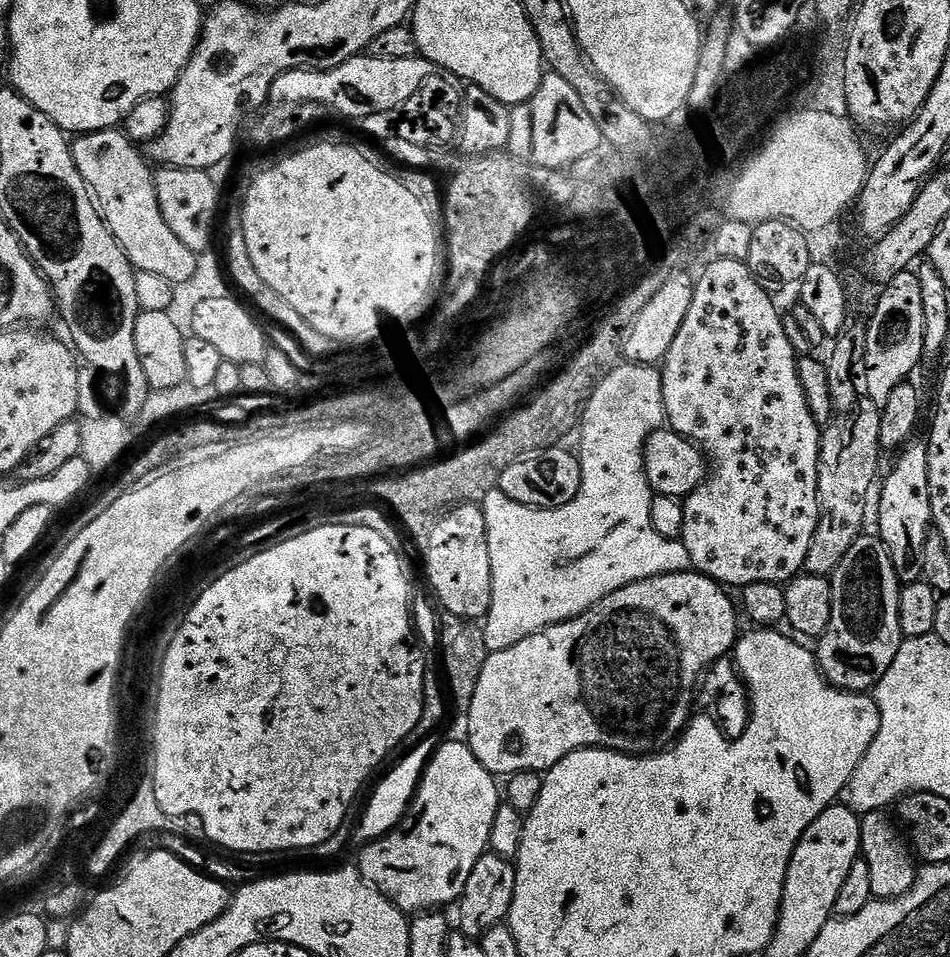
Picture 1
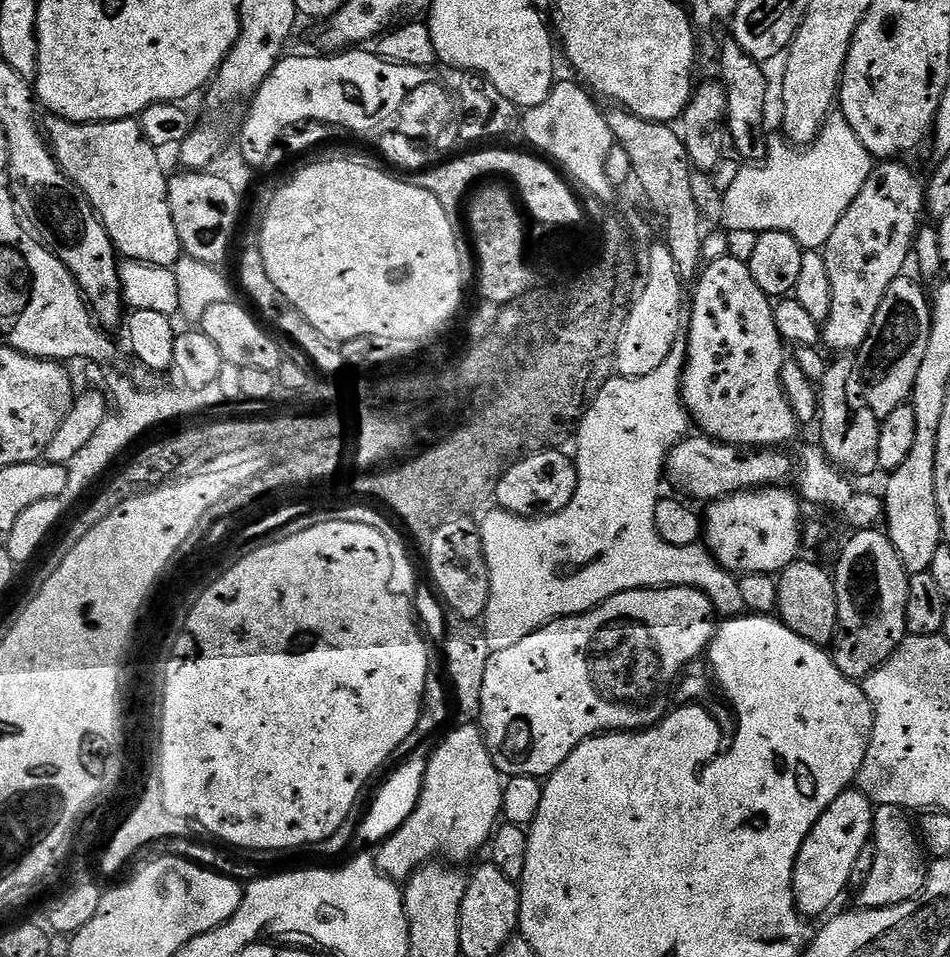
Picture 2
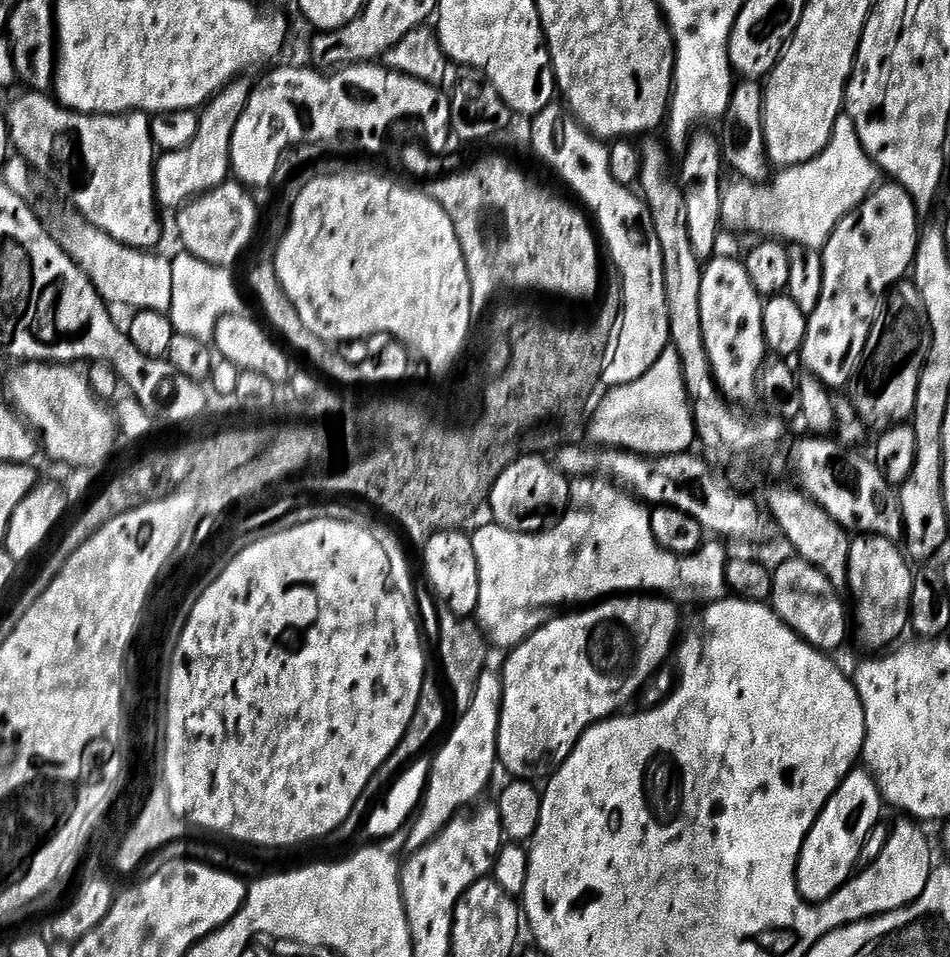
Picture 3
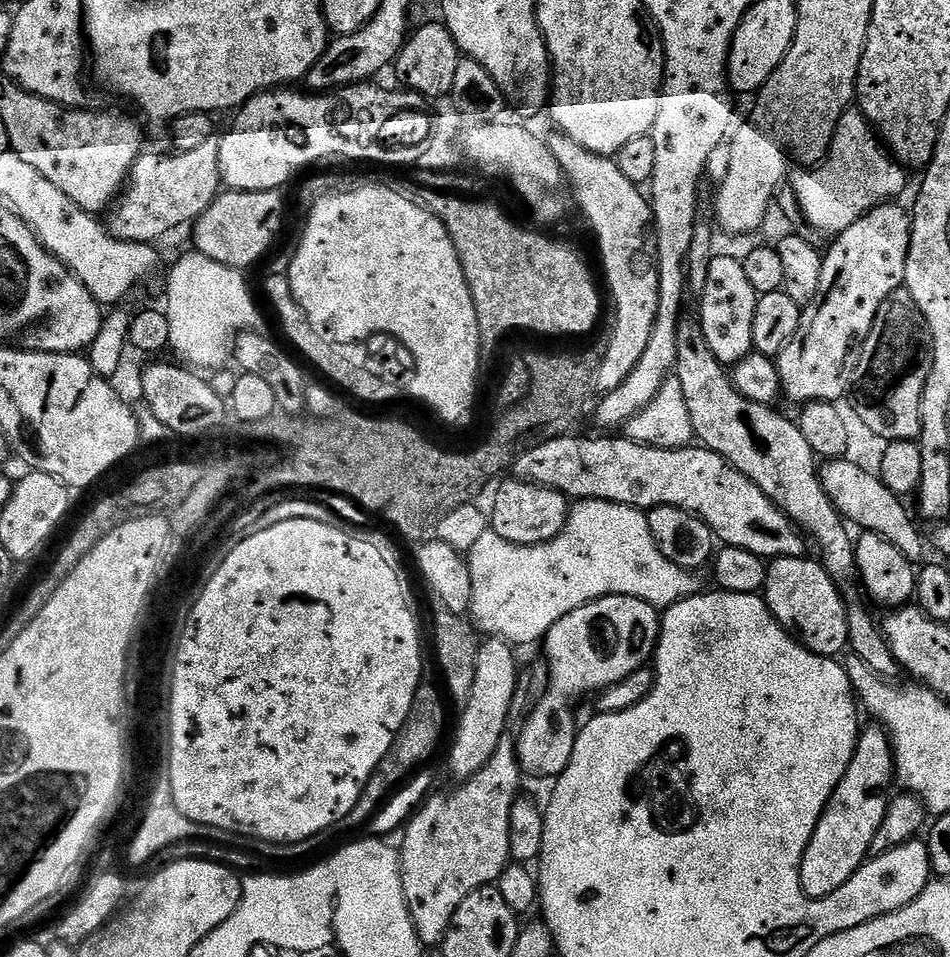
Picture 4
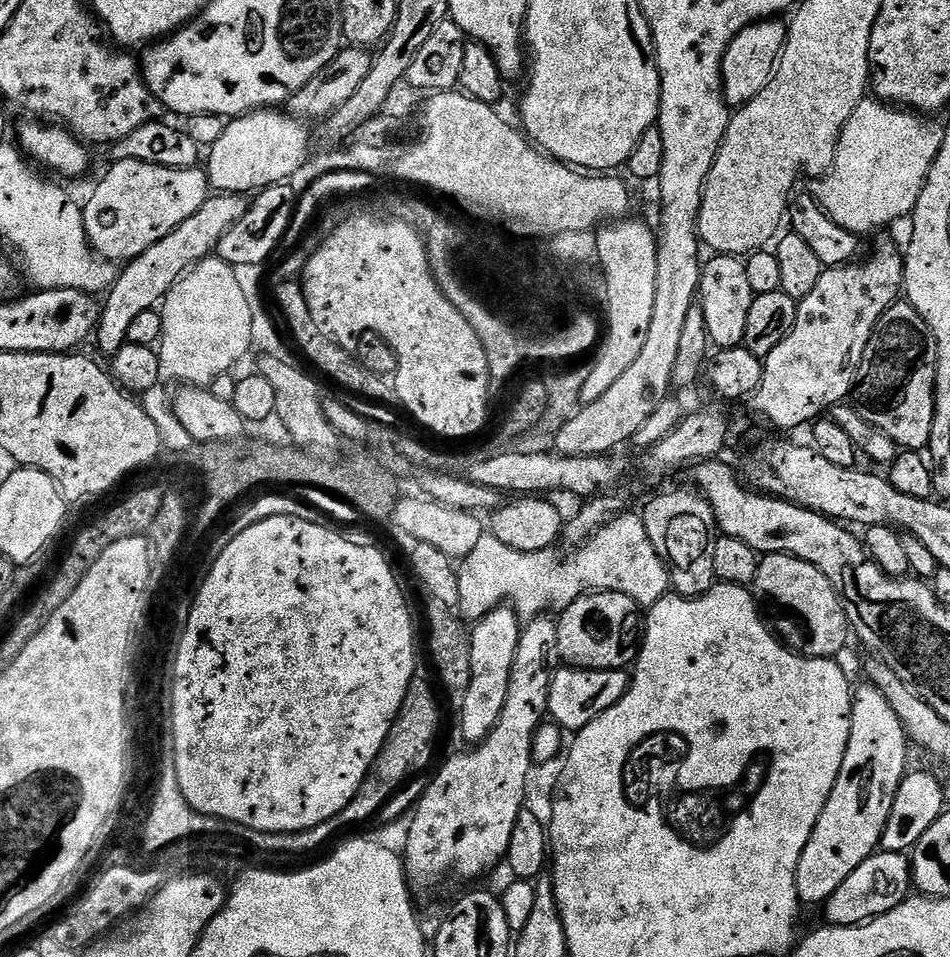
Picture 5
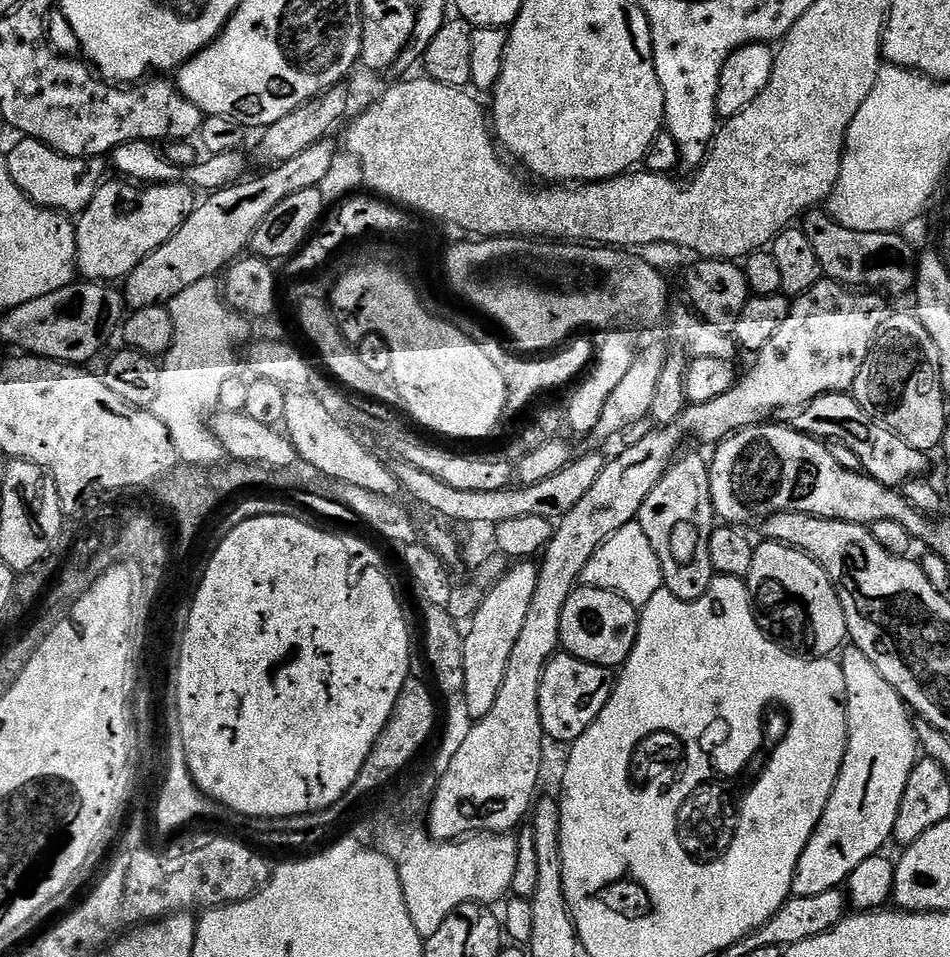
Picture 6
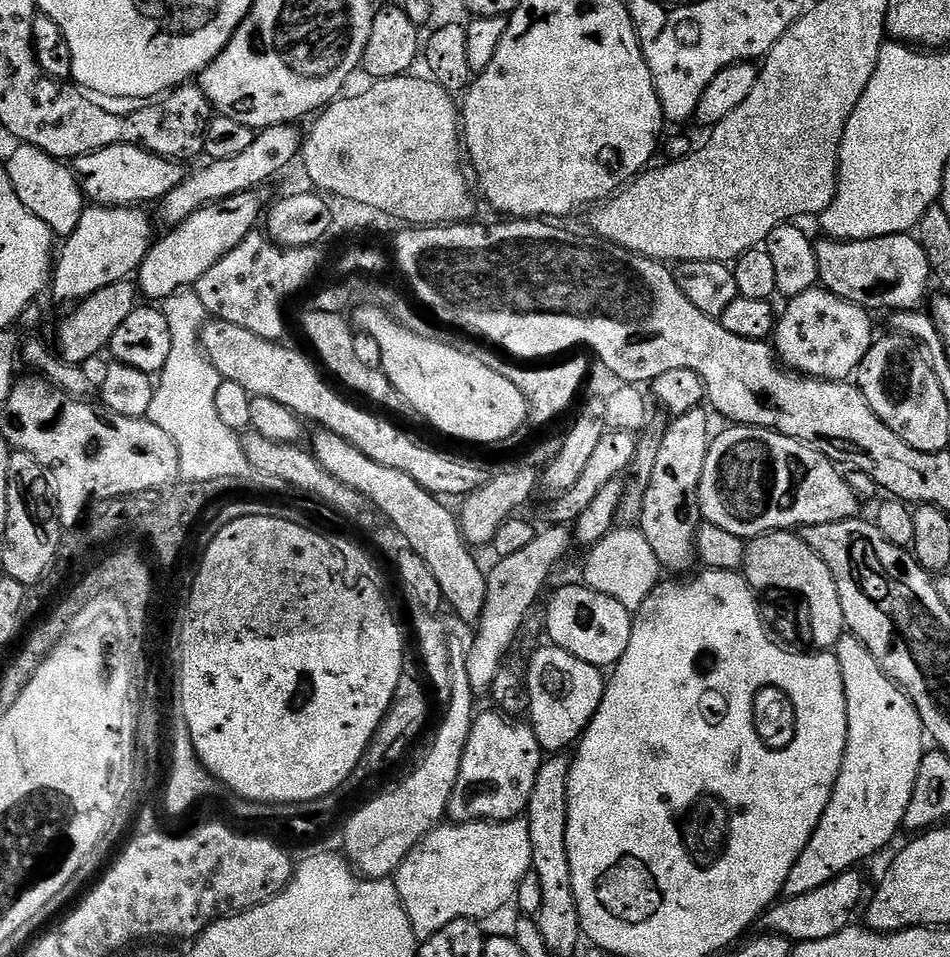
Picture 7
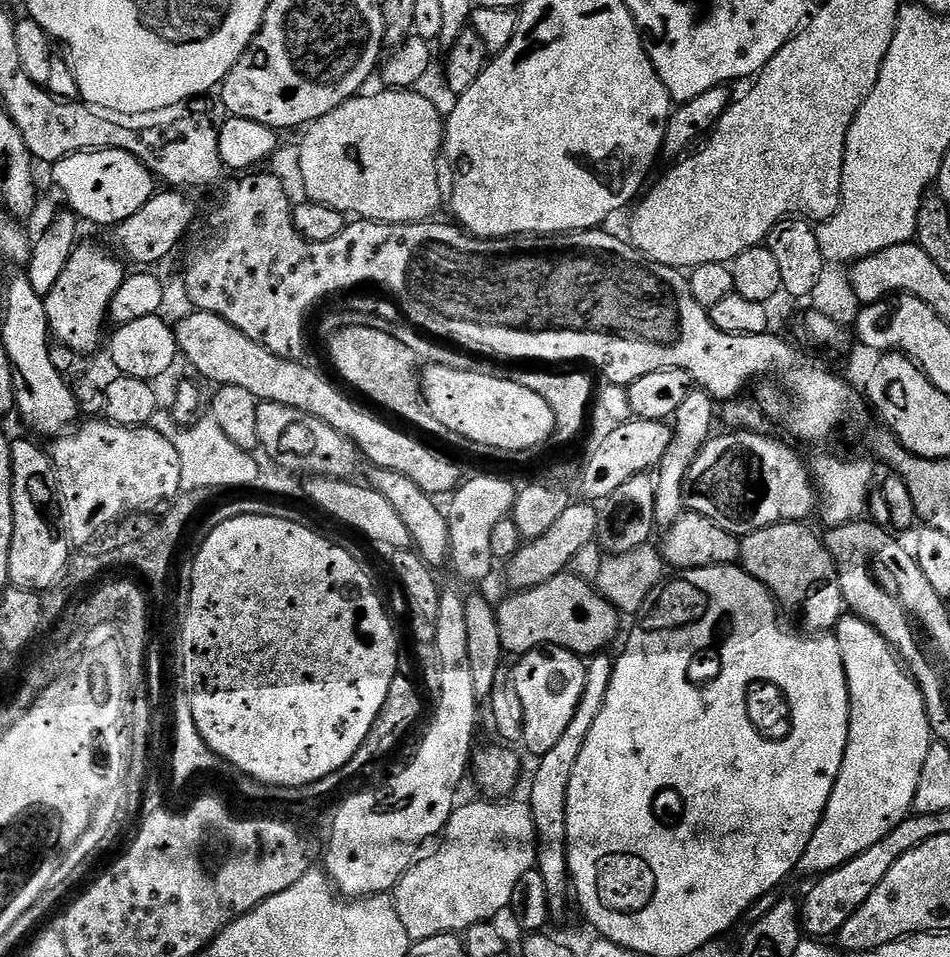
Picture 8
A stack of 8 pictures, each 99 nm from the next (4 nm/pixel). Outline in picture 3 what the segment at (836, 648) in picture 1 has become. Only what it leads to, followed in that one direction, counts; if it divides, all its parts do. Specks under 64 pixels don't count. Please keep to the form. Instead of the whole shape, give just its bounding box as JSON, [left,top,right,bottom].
[847,534,914,649]

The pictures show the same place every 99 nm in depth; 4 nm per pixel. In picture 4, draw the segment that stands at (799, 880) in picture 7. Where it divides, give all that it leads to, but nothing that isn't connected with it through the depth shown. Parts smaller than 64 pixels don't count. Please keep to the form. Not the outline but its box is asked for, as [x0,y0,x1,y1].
[800,727,894,900]

